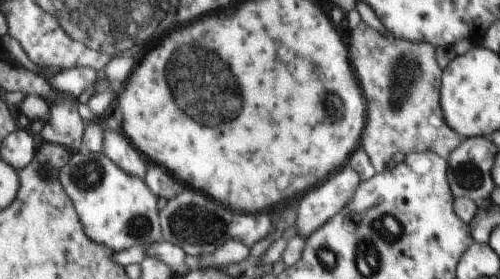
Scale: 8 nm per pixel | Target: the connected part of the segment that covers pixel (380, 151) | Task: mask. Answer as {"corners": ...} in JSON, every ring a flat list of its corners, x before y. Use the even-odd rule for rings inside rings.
{"corners":[[363,21,357,26,350,35,350,56,354,56,357,79,369,105,361,149,368,155,375,174,386,170,386,162,396,152,407,155,428,151,447,159,462,139,449,127,442,112,442,64,438,64,438,47,396,37,394,42,388,42]]}

